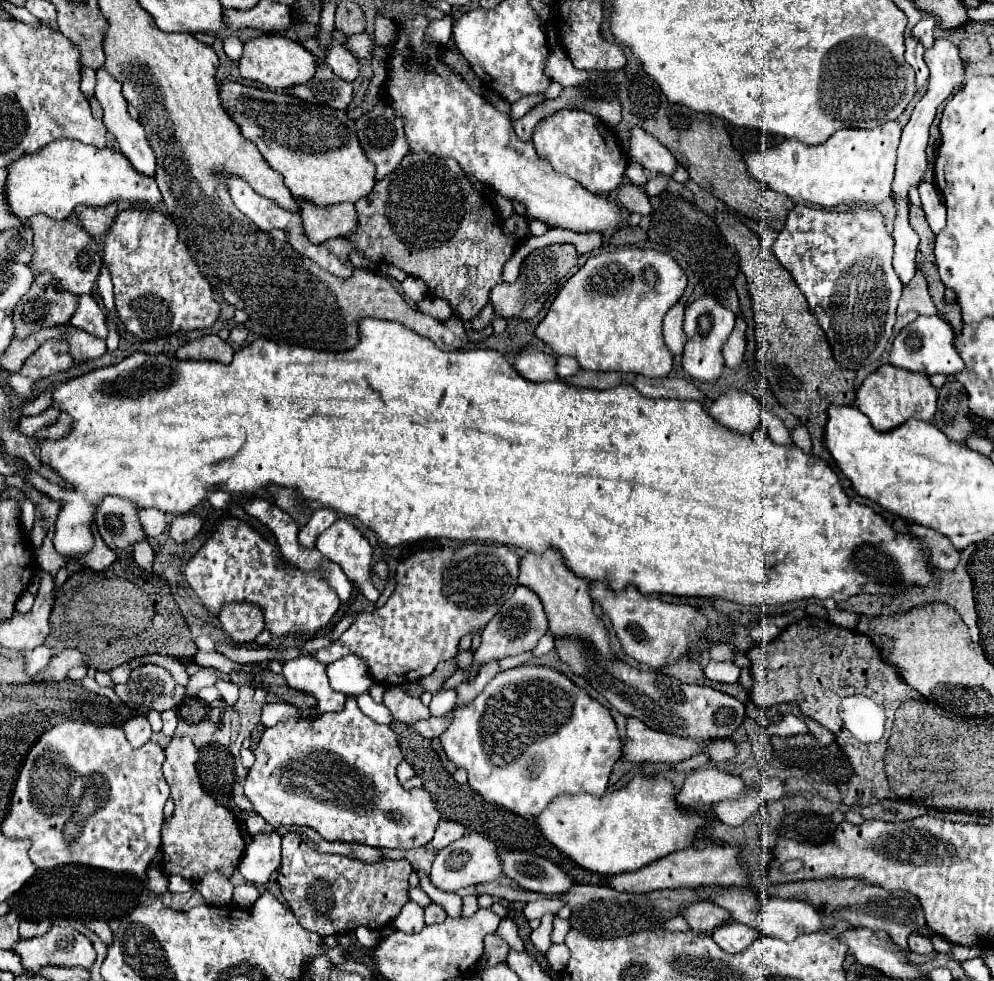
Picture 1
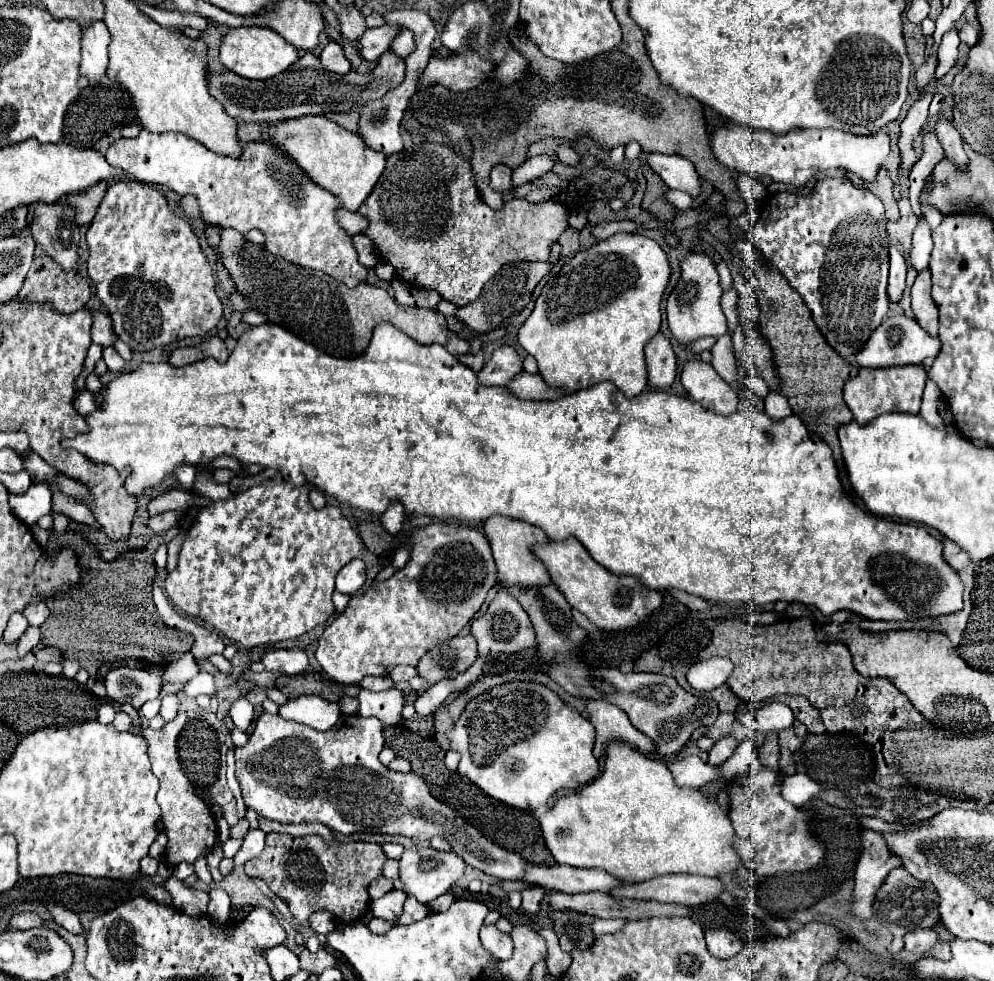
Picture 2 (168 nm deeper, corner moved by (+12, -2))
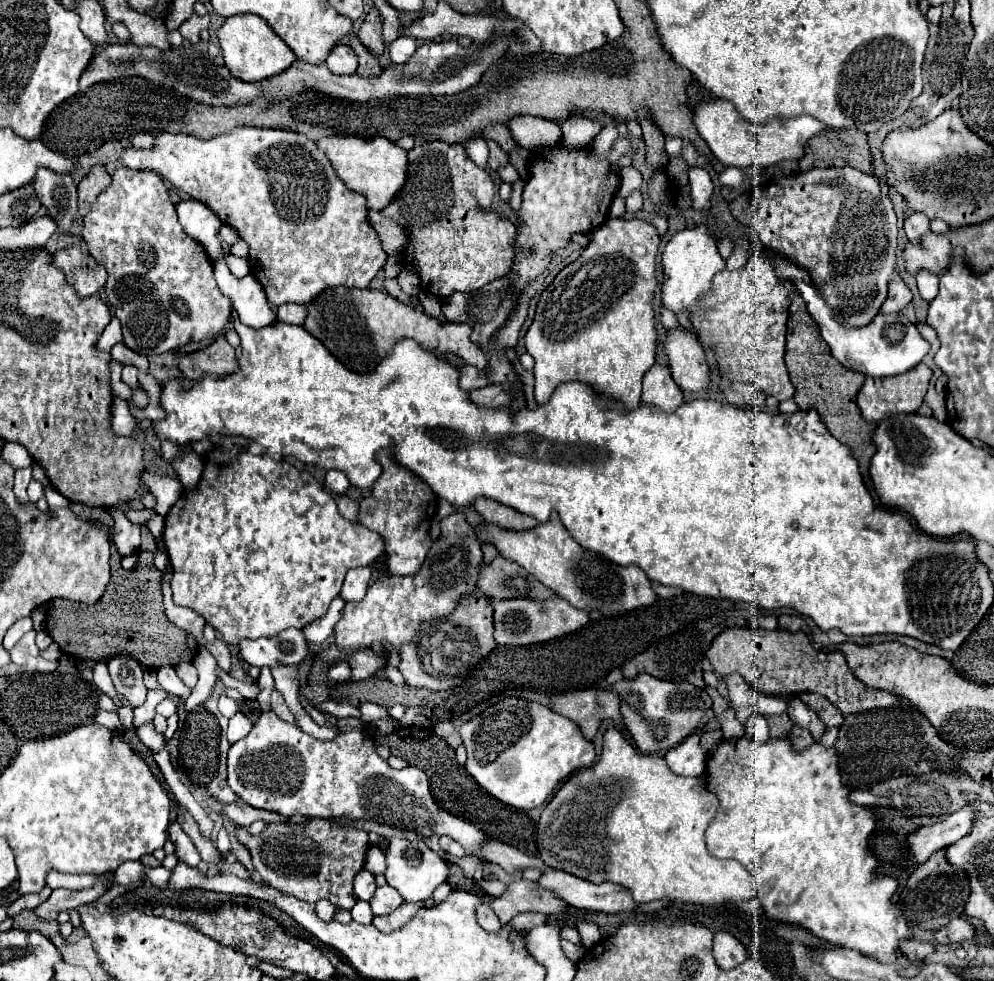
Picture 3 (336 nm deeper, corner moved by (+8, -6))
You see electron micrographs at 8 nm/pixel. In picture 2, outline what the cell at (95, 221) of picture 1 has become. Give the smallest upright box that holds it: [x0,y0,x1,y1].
[68,183,108,225]

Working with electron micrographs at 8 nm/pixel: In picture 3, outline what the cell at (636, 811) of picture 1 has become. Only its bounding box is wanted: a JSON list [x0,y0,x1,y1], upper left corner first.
[538,729,756,905]

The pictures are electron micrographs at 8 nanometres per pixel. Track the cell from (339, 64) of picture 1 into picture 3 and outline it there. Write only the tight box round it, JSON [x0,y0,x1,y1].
[326,43,358,75]

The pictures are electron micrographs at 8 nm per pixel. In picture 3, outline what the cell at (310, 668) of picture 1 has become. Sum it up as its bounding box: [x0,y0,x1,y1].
[240,629,308,669]

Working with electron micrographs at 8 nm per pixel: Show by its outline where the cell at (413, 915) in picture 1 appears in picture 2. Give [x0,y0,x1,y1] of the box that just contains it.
[370,889,406,921]

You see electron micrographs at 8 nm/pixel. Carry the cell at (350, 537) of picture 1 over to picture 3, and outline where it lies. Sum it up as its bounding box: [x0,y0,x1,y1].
[340,567,370,601]

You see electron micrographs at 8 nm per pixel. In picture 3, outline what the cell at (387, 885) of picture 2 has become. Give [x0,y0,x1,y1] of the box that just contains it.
[354,869,376,901]

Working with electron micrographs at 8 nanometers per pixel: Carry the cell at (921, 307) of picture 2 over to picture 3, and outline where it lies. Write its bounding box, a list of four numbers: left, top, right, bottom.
[904,213,930,243]

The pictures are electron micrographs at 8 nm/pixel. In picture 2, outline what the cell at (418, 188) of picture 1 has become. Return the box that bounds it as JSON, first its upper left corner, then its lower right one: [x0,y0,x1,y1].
[358,141,570,307]

